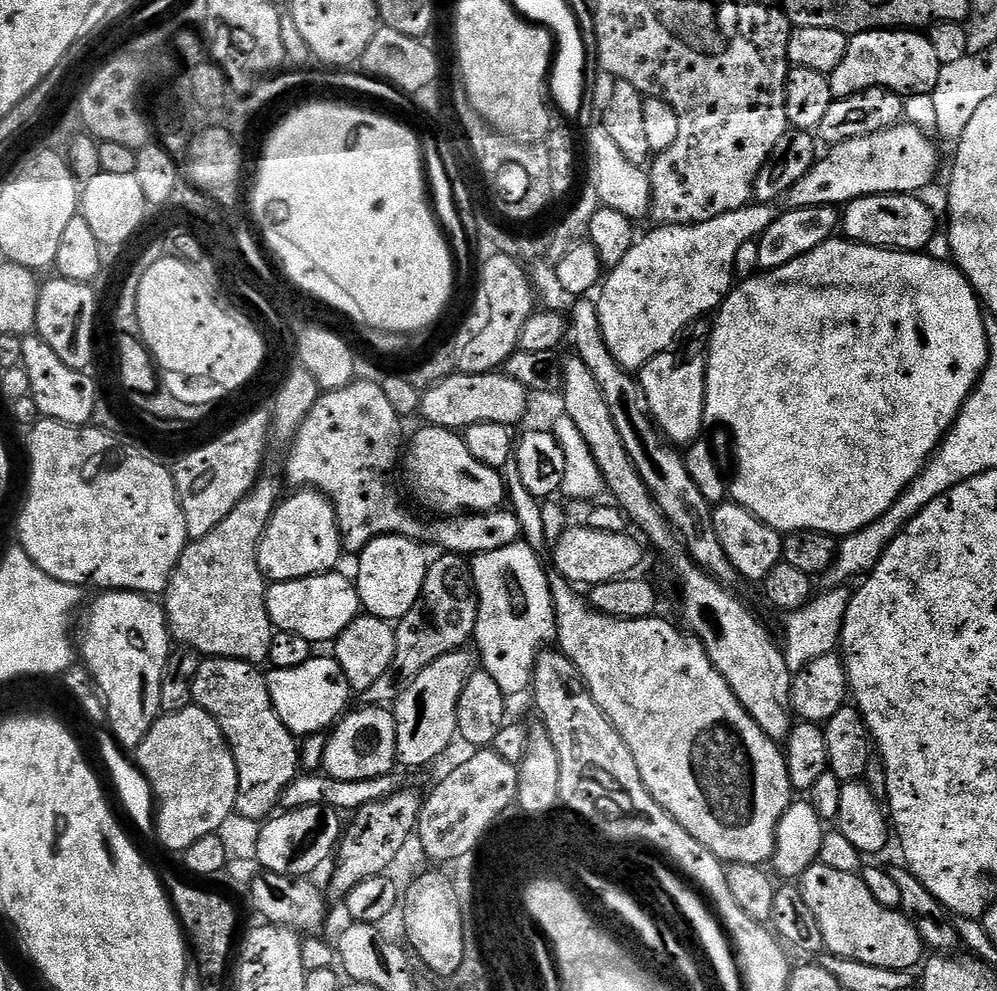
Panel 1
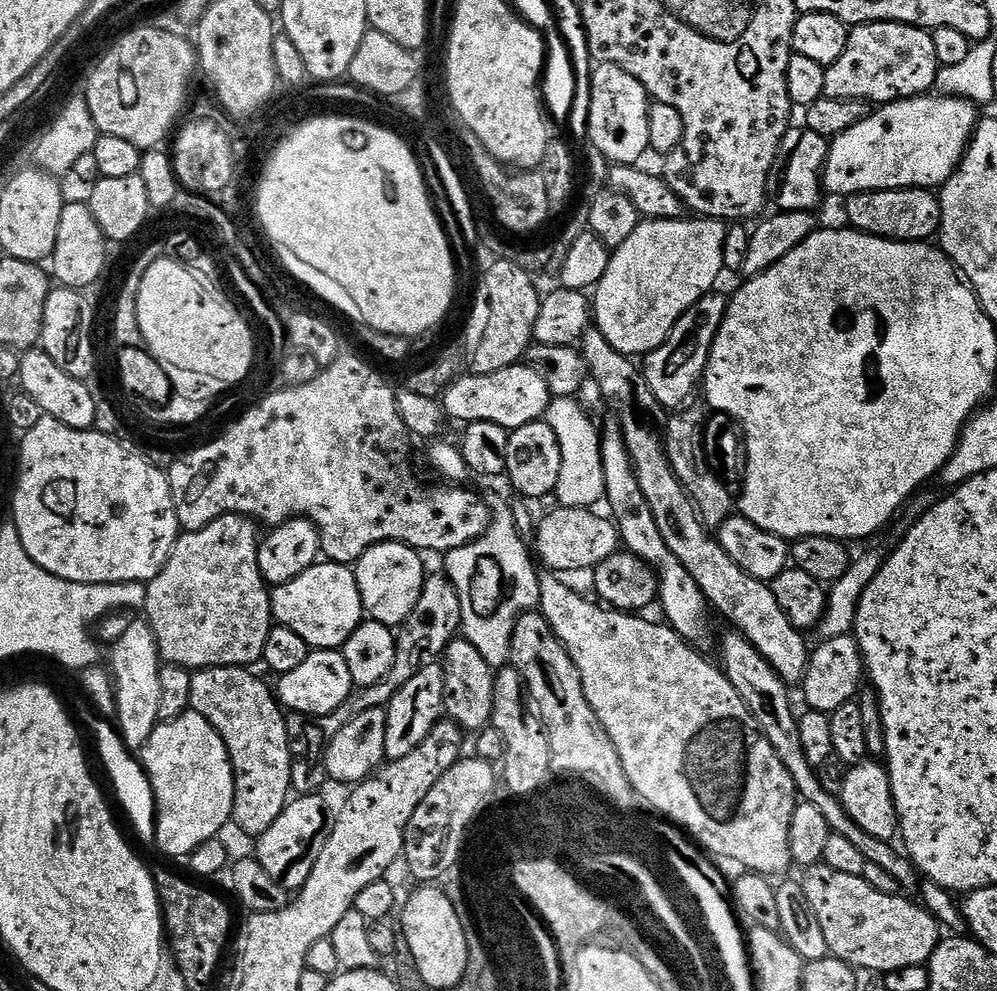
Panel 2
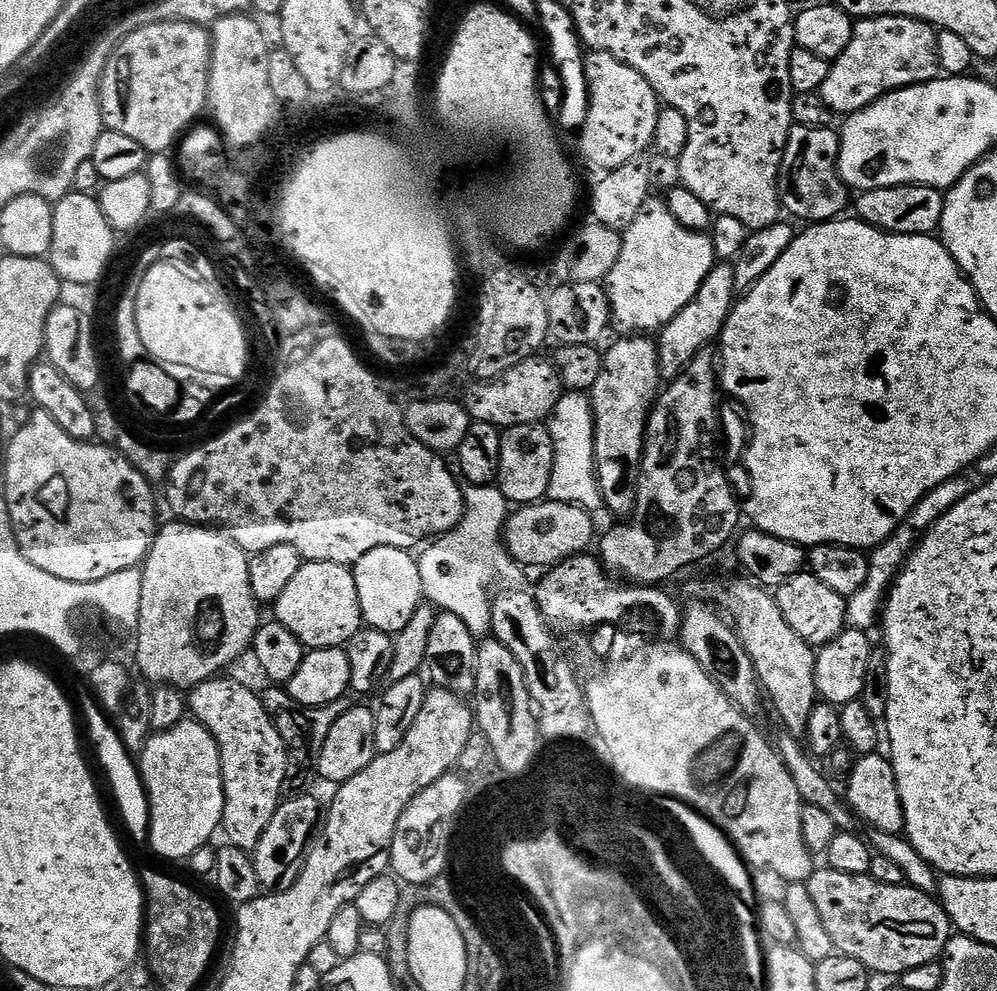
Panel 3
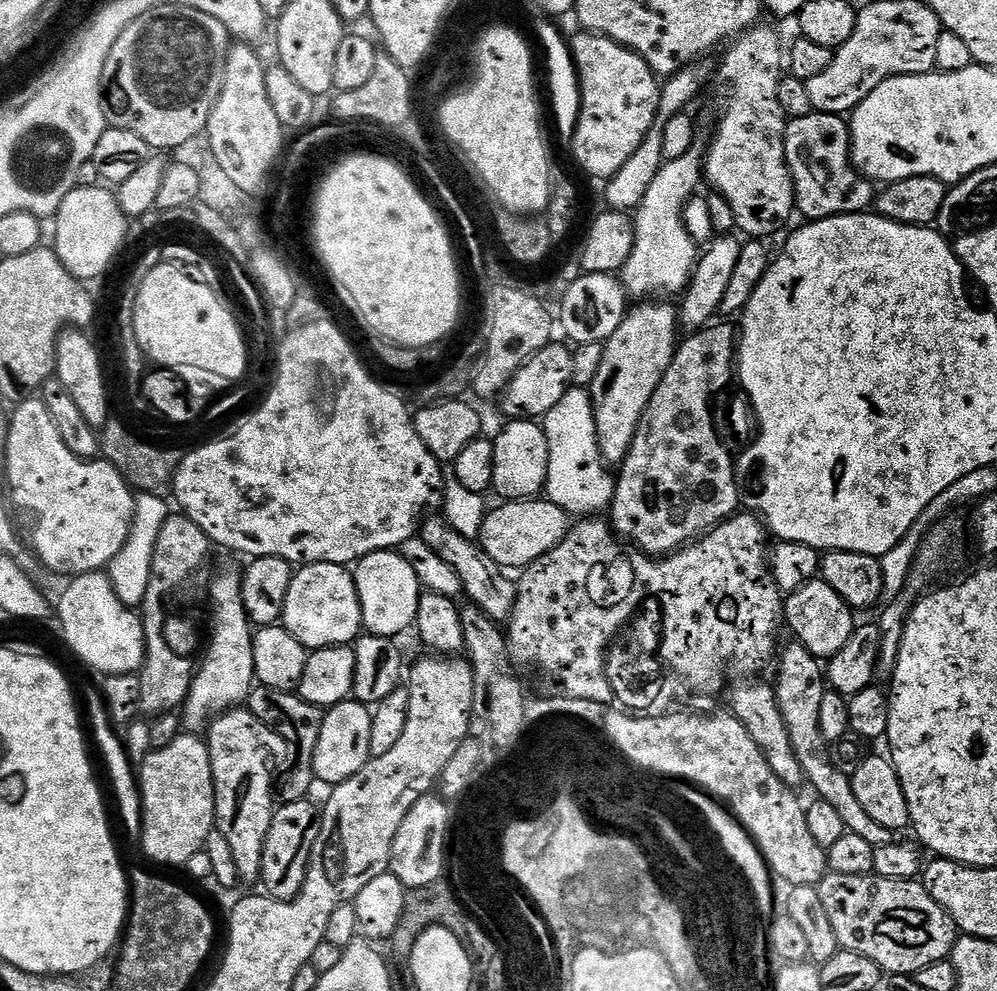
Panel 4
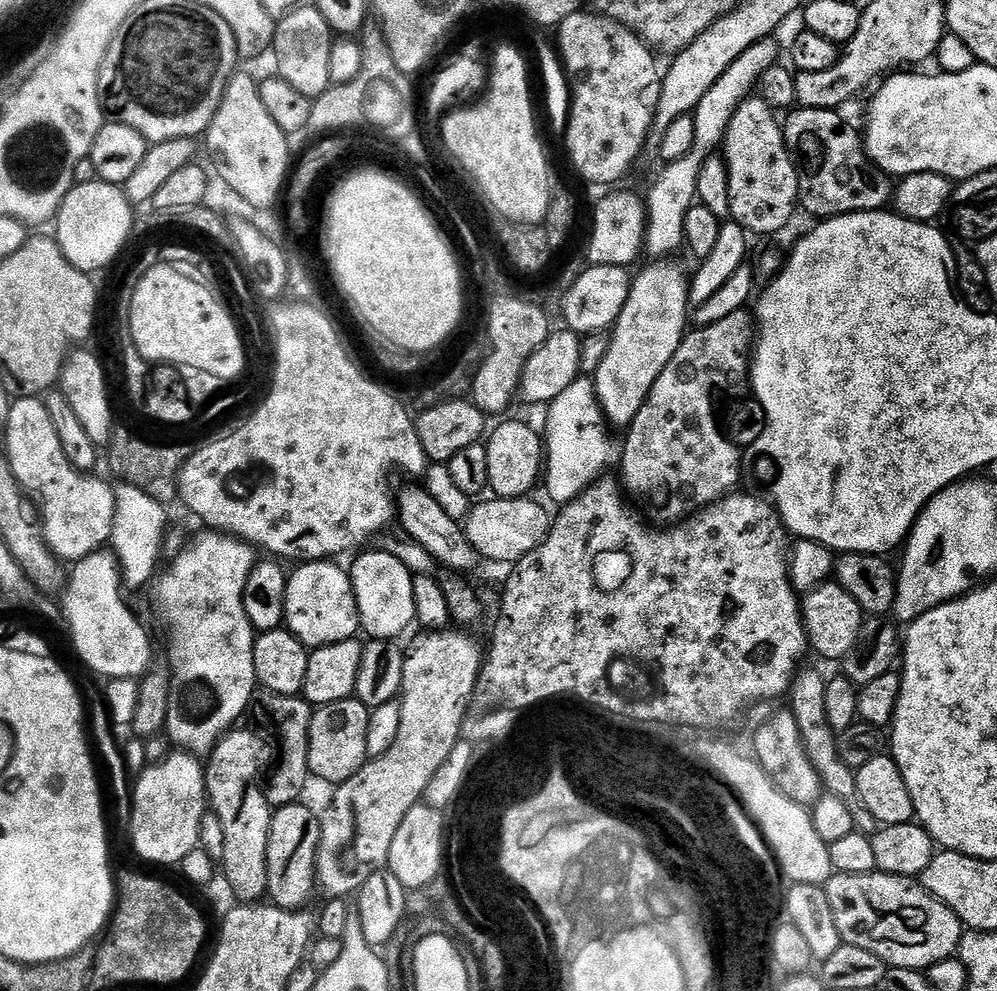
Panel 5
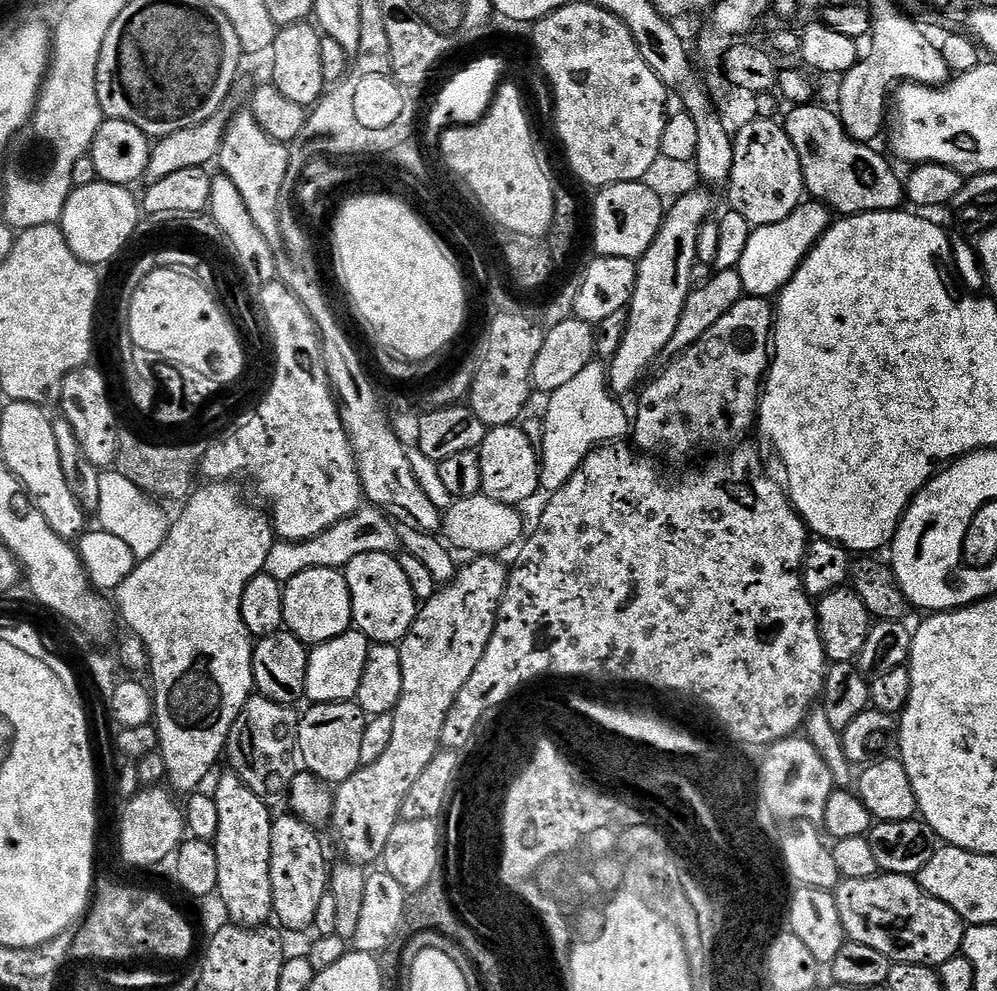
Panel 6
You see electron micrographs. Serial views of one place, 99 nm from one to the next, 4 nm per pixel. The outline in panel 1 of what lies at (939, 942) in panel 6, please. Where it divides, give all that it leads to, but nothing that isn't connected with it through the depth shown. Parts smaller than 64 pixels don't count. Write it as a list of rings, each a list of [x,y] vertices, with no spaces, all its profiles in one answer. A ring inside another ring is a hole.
[[[817,862],[802,873],[798,887],[806,906],[810,906],[810,914],[818,921],[818,930],[822,930],[824,948],[831,955],[899,972],[915,969],[915,964],[925,959],[924,940],[918,930],[903,911],[882,906],[882,902],[870,894],[863,875],[846,874]]]

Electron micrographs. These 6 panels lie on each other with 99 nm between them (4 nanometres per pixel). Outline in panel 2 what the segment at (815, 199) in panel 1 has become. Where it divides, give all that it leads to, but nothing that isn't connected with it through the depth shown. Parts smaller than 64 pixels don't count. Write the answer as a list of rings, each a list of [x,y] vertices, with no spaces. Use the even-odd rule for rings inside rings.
[[[925,94],[915,96],[909,100],[895,100],[893,104],[881,104],[869,115],[867,120],[861,124],[850,126],[842,134],[831,137],[830,143],[826,148],[826,159],[822,169],[822,188],[825,193],[833,192],[836,196],[847,198],[856,195],[857,192],[881,192],[887,188],[926,188],[936,190],[943,186],[948,179],[955,174],[956,169],[960,166],[960,161],[964,158],[964,150],[968,146],[972,133],[976,131],[978,123],[977,105],[972,104],[969,100],[956,100],[952,96],[941,96],[939,94]]]

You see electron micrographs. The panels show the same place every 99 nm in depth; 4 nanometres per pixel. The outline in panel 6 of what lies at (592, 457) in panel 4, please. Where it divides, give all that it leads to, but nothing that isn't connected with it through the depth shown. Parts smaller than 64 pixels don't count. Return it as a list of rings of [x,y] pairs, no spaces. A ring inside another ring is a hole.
[[[593,362],[581,370],[566,386],[558,386],[547,397],[548,409],[544,412],[544,441],[539,441],[538,455],[540,458],[540,487],[545,493],[551,494],[566,484],[568,479],[582,466],[582,462],[595,448],[602,444],[620,442],[630,432],[630,412],[623,408],[611,388],[608,387],[608,373],[605,365]]]

